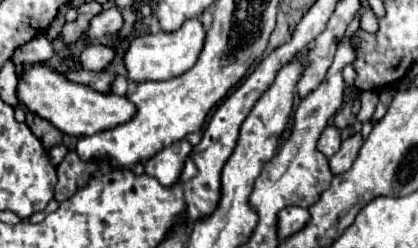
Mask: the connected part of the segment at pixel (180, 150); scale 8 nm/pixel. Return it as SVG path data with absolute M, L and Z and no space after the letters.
M185 139L177 141L165 147L163 151L159 151L155 157L151 157L145 163L145 173L155 177L161 185L173 185L179 179L179 173L189 153L191 153L191 145Z

